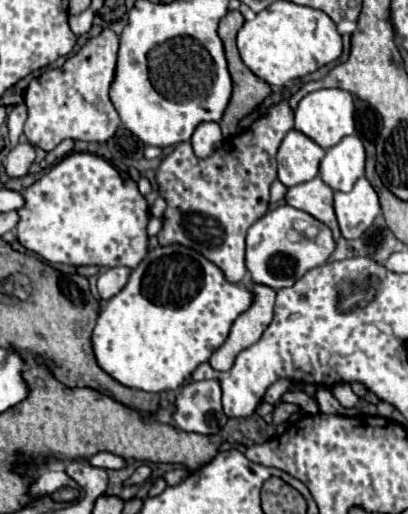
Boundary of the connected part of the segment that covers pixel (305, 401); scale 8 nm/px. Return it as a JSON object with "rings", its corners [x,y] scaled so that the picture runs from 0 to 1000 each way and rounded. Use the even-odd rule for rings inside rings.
{"rings":[[[696,765],[691,780],[711,780],[711,784],[730,788],[755,807],[775,807],[784,800],[779,796],[779,780],[770,772],[760,772],[755,765]]]}

